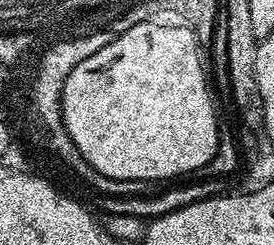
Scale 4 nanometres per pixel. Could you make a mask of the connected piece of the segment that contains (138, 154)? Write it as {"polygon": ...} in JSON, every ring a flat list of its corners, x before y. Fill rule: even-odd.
{"polygon":[[131,24,107,46,73,67,63,84,64,128,93,170,113,179,158,182,208,167,221,135,199,51,201,45,194,32,181,26]]}

